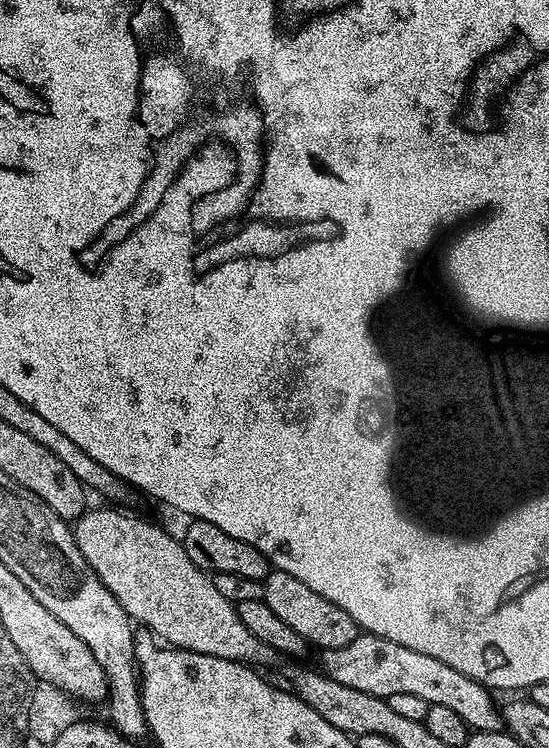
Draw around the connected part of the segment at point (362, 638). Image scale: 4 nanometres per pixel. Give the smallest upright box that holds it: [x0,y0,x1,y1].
[319,634,502,732]

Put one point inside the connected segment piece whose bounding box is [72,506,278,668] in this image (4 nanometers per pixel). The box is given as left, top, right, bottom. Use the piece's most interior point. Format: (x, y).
(149, 572)

